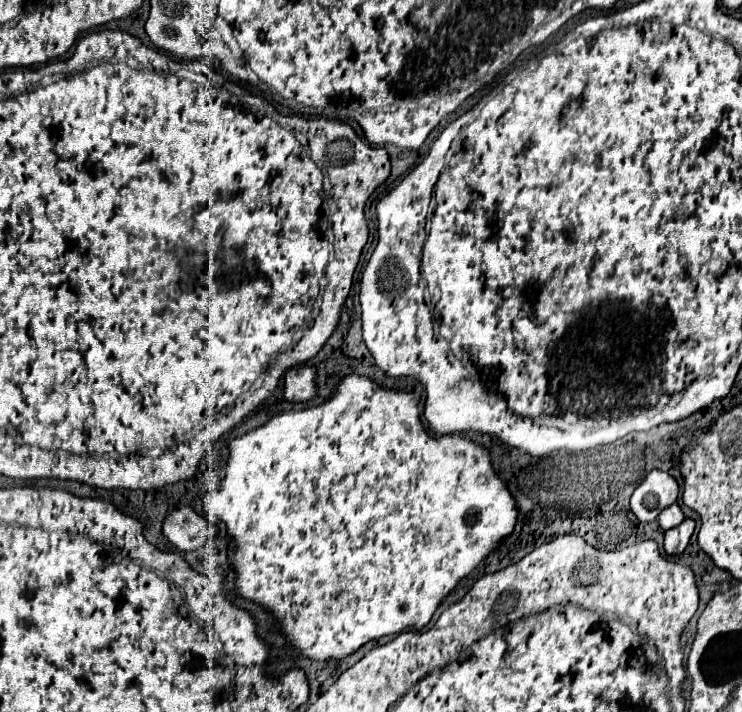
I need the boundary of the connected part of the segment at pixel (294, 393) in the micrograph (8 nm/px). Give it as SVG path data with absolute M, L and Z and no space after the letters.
M295 366L289 368L283 382L283 398L289 402L305 402L317 394L315 368Z

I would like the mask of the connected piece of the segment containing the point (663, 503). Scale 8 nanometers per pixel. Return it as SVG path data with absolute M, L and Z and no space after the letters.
M651 470L631 496L631 512L637 516L639 522L651 522L663 508L671 506L677 496L677 480L663 470Z

